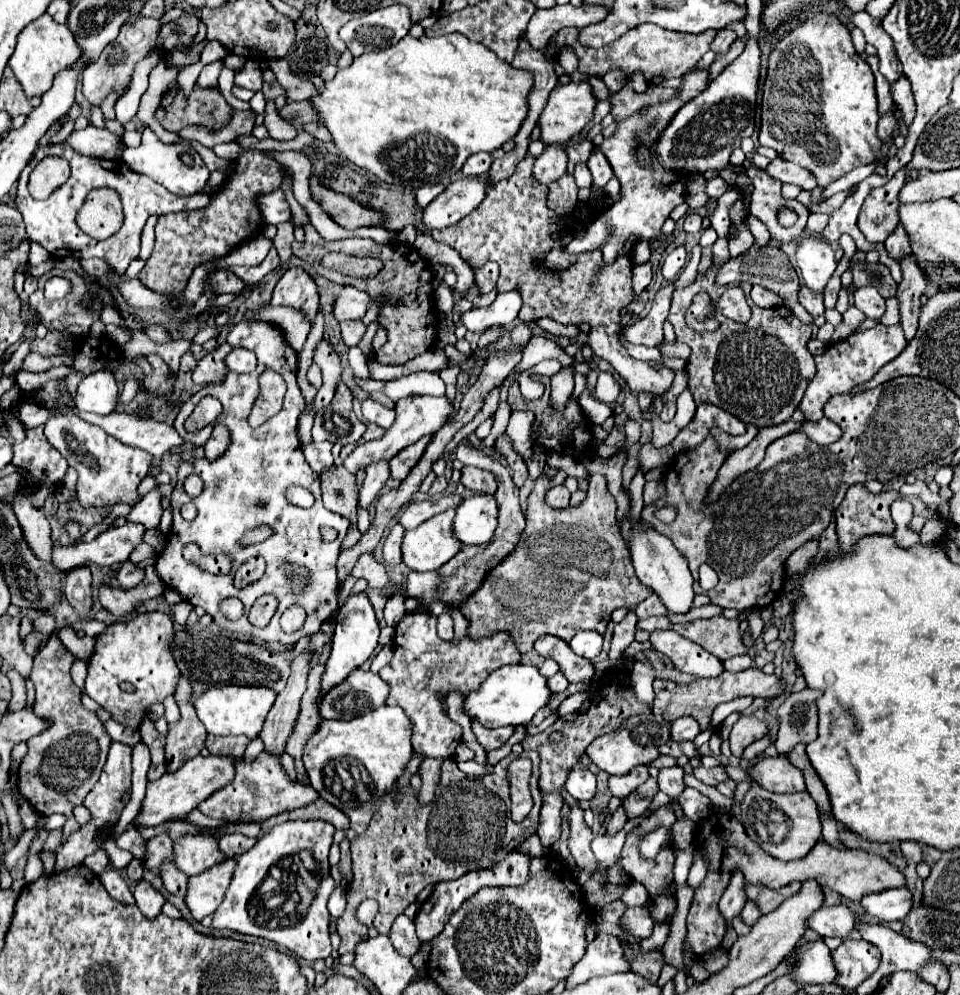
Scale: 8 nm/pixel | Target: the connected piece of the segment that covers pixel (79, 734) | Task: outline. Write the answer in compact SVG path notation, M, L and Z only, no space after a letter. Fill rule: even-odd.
M56 635L34 657L30 681L36 687L34 711L44 719L52 719L52 727L28 741L28 753L18 769L18 789L40 815L62 813L68 821L64 825L64 839L80 827L72 815L76 805L82 805L88 791L94 787L106 763L112 739L94 711L82 707L82 691L70 677L74 655L60 643Z

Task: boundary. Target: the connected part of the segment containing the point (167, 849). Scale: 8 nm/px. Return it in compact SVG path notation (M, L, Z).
M158 835L148 841L148 861L146 865L158 875L162 859L172 859L172 839L168 835Z

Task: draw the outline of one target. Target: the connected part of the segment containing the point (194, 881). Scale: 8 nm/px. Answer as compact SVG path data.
M230 857L220 867L212 867L212 871L204 871L204 875L194 875L188 879L186 887L186 905L196 921L202 921L206 915L212 915L220 901L224 899L226 885L232 877L232 867L236 859Z

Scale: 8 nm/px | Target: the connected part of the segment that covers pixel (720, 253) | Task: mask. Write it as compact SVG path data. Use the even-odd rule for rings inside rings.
M718 239L712 245L712 249L714 249L714 263L716 265L724 265L730 259L730 255L728 255L728 239Z

